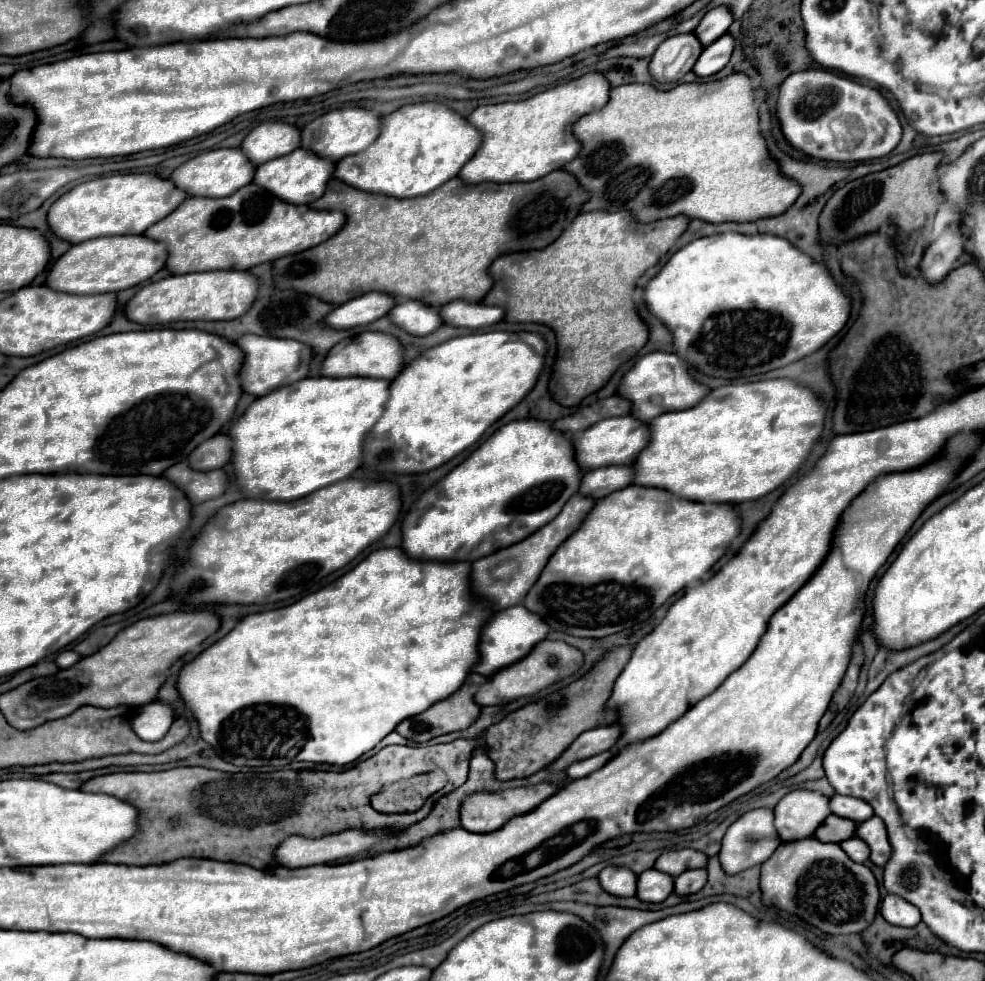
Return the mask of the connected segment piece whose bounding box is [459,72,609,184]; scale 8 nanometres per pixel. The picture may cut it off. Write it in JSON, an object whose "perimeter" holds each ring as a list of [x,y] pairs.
{"perimeter":[[[589,72],[577,80],[559,84],[527,100],[475,108],[467,116],[467,122],[481,132],[483,140],[477,154],[461,168],[459,178],[465,184],[533,182],[553,170],[559,170],[581,150],[577,138],[573,138],[571,132],[573,122],[583,114],[603,108],[607,100],[609,82],[601,74]]]}

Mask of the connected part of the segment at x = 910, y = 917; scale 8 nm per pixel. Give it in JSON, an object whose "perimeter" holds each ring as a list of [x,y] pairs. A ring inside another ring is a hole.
{"perimeter":[[[885,896],[885,900],[881,902],[881,916],[893,924],[893,926],[903,926],[903,928],[913,928],[921,922],[921,914],[919,910],[909,904],[907,900],[899,898],[899,896]]]}

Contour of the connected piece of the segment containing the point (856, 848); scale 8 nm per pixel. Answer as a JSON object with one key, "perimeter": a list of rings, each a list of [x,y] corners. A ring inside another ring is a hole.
{"perimeter":[[[853,836],[853,838],[847,838],[843,844],[839,844],[841,848],[843,848],[843,852],[853,860],[853,862],[865,862],[867,858],[869,858],[869,846],[861,840],[861,838],[857,838],[857,836]]]}

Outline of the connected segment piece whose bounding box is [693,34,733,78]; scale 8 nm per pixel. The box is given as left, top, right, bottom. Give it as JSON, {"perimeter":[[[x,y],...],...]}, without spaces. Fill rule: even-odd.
{"perimeter":[[[723,34],[719,40],[715,40],[713,44],[703,48],[701,58],[693,66],[693,72],[699,78],[707,78],[711,74],[717,74],[729,62],[731,52],[733,52],[733,38],[729,34]]]}

